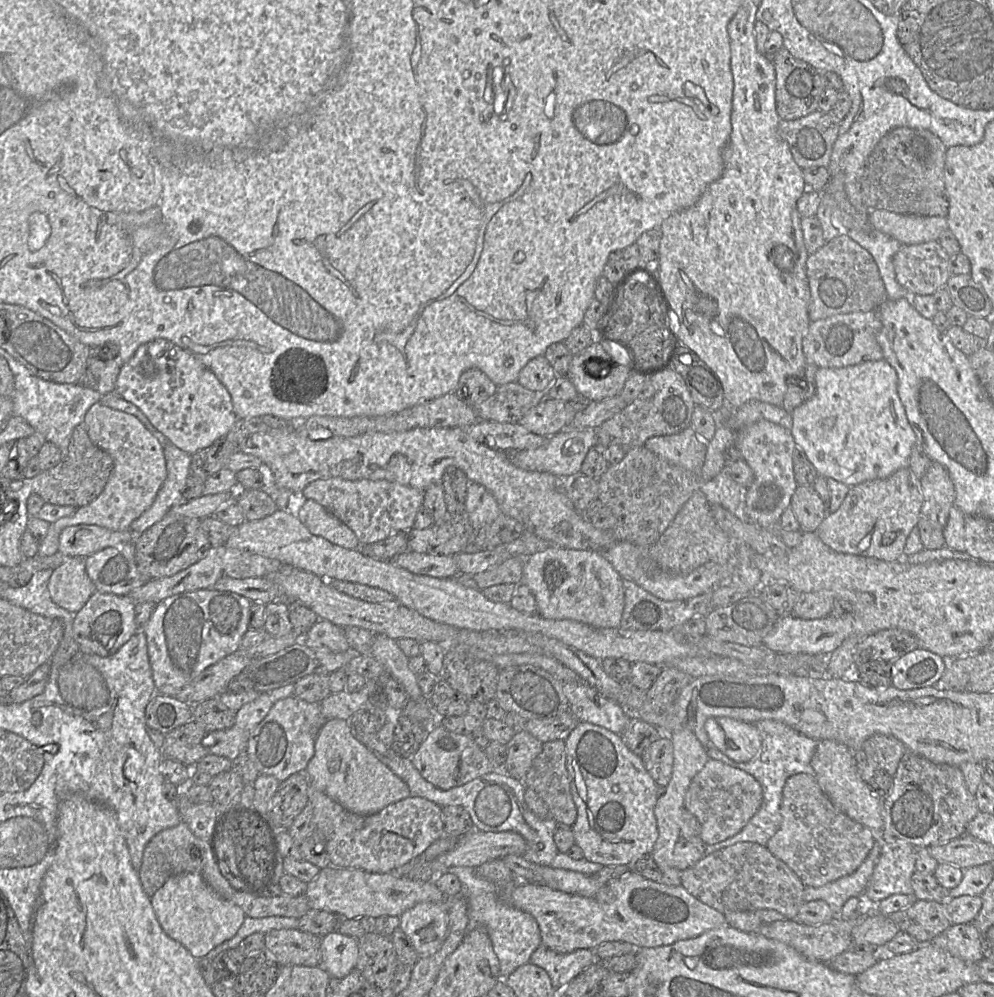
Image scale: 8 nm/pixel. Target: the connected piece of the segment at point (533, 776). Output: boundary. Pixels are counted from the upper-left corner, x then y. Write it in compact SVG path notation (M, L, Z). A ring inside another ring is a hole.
M555 740L543 745L540 754L535 758L530 770L523 779L523 783L541 797L549 810L549 816L559 826L572 828L577 818L577 809L570 789L565 740Z

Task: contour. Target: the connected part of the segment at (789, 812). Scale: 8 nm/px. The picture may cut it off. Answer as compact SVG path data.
M790 776L782 790L782 822L766 847L800 878L805 887L818 888L853 873L878 840L878 834L838 810L823 793L815 776Z

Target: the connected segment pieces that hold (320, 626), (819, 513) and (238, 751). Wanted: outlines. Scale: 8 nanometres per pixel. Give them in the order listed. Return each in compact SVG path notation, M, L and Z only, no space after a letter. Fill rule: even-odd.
M318 620L303 636L301 642L312 649L328 649L332 652L350 650L344 629L327 620Z
M798 485L792 495L790 507L802 533L816 532L826 516L824 504L812 486Z
M234 725L225 730L208 732L203 744L209 753L234 760L246 754L248 734Z

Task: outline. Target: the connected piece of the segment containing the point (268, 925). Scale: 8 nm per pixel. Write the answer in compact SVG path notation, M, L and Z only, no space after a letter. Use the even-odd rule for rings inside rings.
M245 917L235 936L212 949L198 961L211 962L219 953L237 947L243 939L254 933L267 934L272 930L298 929L299 919L288 917Z

